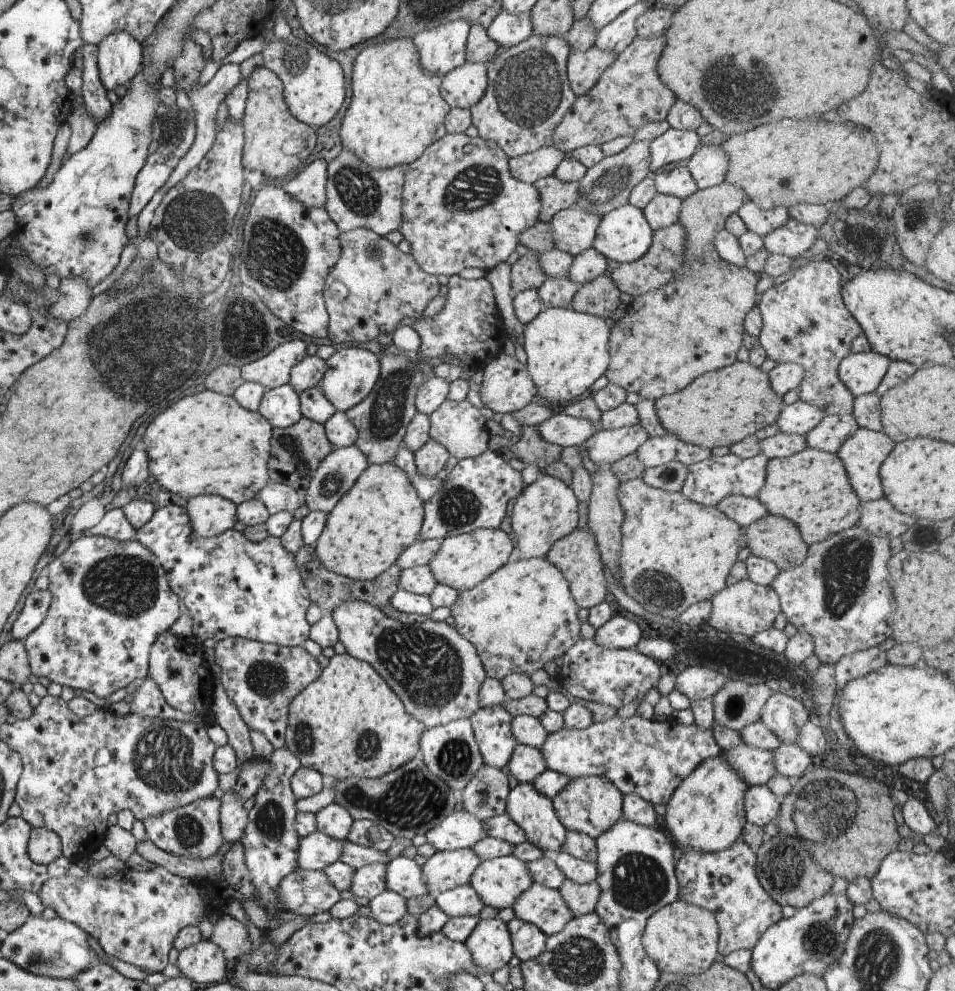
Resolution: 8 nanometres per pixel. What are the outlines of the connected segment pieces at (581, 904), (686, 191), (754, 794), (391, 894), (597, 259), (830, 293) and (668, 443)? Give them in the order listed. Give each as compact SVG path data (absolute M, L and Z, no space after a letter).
M565 878L558 890L574 917L594 911L600 896L600 889L595 880L585 885L579 885Z
M678 166L672 170L664 170L653 175L658 193L674 195L684 200L698 190L690 169L687 166Z
M766 785L748 787L744 795L745 817L748 823L764 827L775 822L781 803Z
M382 891L369 902L369 907L372 916L383 925L400 922L408 914L406 898L394 891Z
M590 247L573 257L568 278L584 286L584 284L604 275L608 268L606 259L594 247Z
M812 258L785 282L768 288L759 303L762 315L762 330L758 344L762 345L768 358L778 363L796 363L803 368L803 379L798 385L799 400L822 409L826 415L853 414L854 396L840 380L837 373L840 361L851 353L852 341L863 333L862 327L844 304L841 288L845 278L832 266L832 262Z
M672 434L648 437L640 448L635 450L638 460L645 468L659 467L675 460L675 454L681 444L680 438Z

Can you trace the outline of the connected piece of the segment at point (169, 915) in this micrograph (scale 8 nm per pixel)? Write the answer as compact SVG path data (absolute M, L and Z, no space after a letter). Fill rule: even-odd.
M156 865L154 868L150 870L137 871L128 866L125 866L118 875L114 877L94 877L90 874L85 874L84 876L77 878L73 877L70 874L66 874L64 876L58 878L50 877L49 881L46 881L44 886L42 886L41 892L38 896L41 898L44 907L52 907L56 910L57 914L62 917L65 921L70 921L76 924L76 926L82 927L82 930L85 930L87 934L90 936L94 936L98 942L100 942L104 952L110 957L119 958L124 962L128 962L128 964L136 964L136 966L140 966L140 968L145 968L146 972L149 974L154 972L162 972L166 964L168 964L168 953L172 950L174 939L178 936L178 933L188 925L194 925L198 927L201 920L208 917L210 920L210 916L214 912L212 906L210 905L210 893L208 890L205 890L203 886L205 882L196 882L191 879L184 879L179 875L174 875L170 873L165 867L161 865Z

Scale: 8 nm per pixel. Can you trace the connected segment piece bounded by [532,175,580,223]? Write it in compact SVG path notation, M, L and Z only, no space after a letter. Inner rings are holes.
M554 175L533 182L538 191L541 207L538 220L548 223L553 214L569 209L580 194L579 183L563 183Z

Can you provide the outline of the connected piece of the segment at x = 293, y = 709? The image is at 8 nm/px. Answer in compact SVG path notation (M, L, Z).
M343 653L329 658L322 674L290 703L285 746L299 758L302 767L334 776L337 781L350 777L373 779L419 757L419 742L425 729L418 719L406 712L400 697L368 662Z

